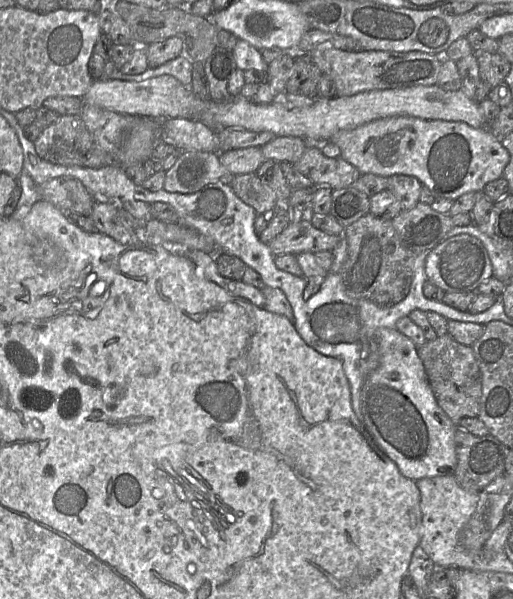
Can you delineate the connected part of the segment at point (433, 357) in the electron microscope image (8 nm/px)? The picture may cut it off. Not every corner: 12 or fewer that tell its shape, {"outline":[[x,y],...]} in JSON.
{"outline":[[449,334],[418,348],[438,405],[455,426],[478,417],[482,374]]}

